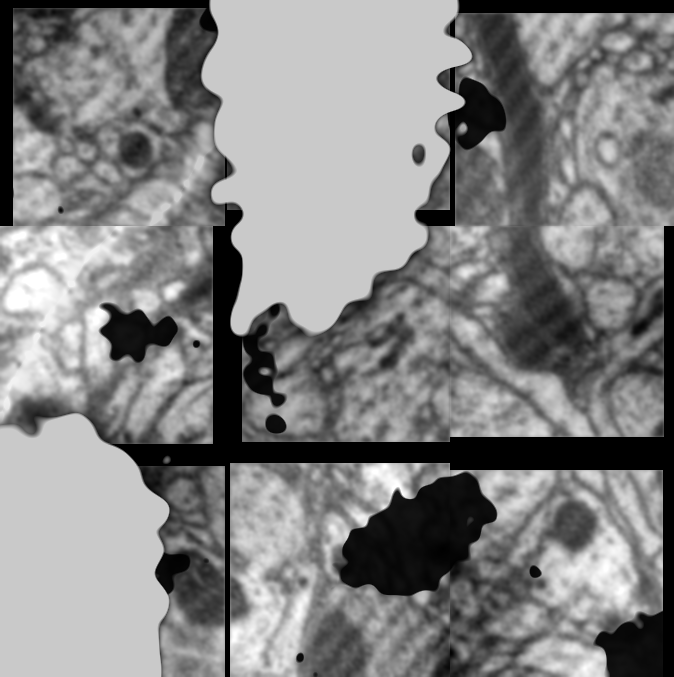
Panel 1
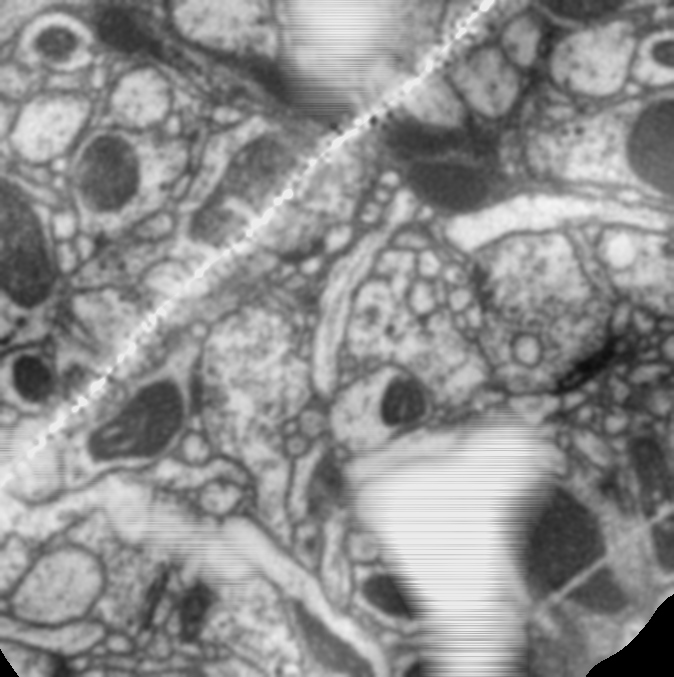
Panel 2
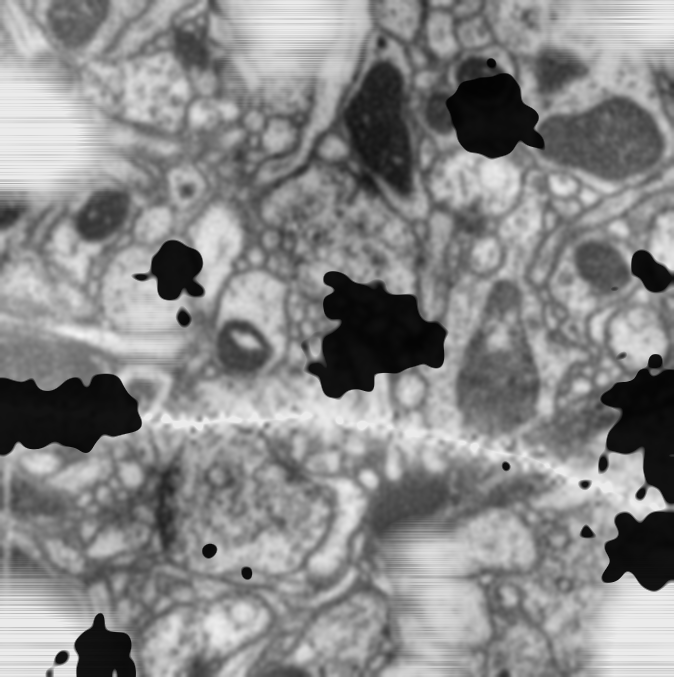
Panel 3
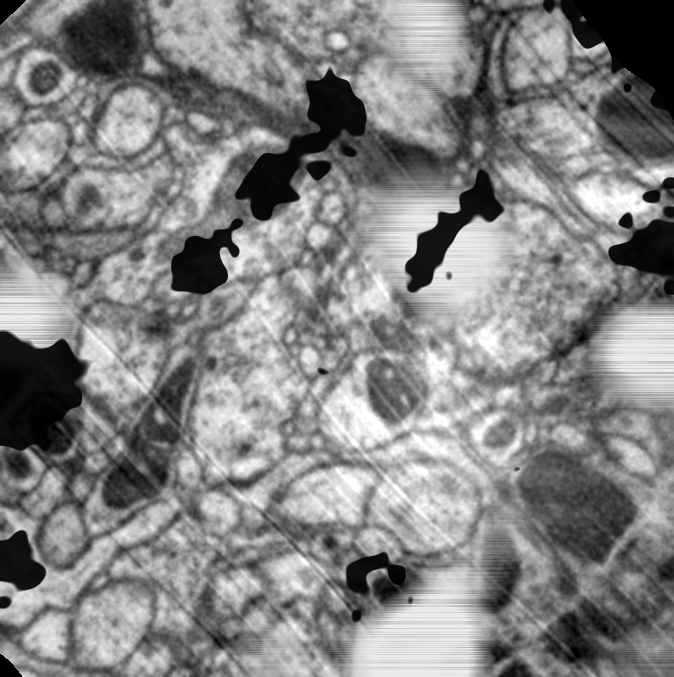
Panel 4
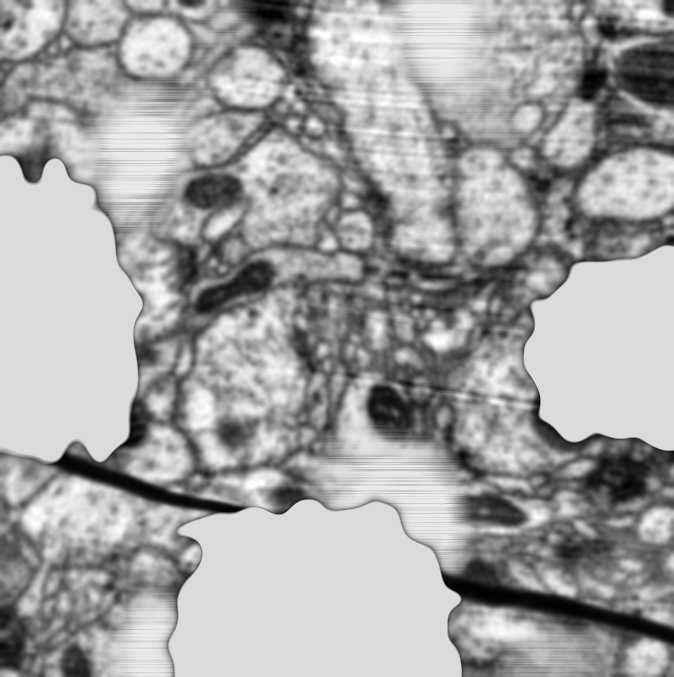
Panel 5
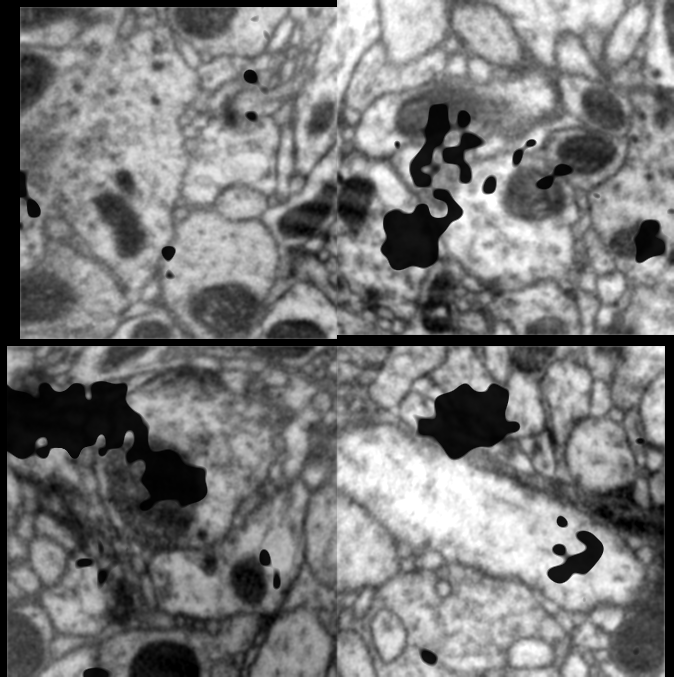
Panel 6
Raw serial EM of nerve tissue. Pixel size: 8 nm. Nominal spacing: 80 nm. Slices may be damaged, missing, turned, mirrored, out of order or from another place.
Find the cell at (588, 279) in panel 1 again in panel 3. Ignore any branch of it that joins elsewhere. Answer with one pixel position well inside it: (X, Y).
(459, 611)

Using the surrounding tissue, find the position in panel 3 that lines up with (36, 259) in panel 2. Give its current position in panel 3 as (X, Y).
(576, 155)

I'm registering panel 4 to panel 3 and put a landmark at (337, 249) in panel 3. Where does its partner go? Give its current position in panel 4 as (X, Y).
(253, 393)

